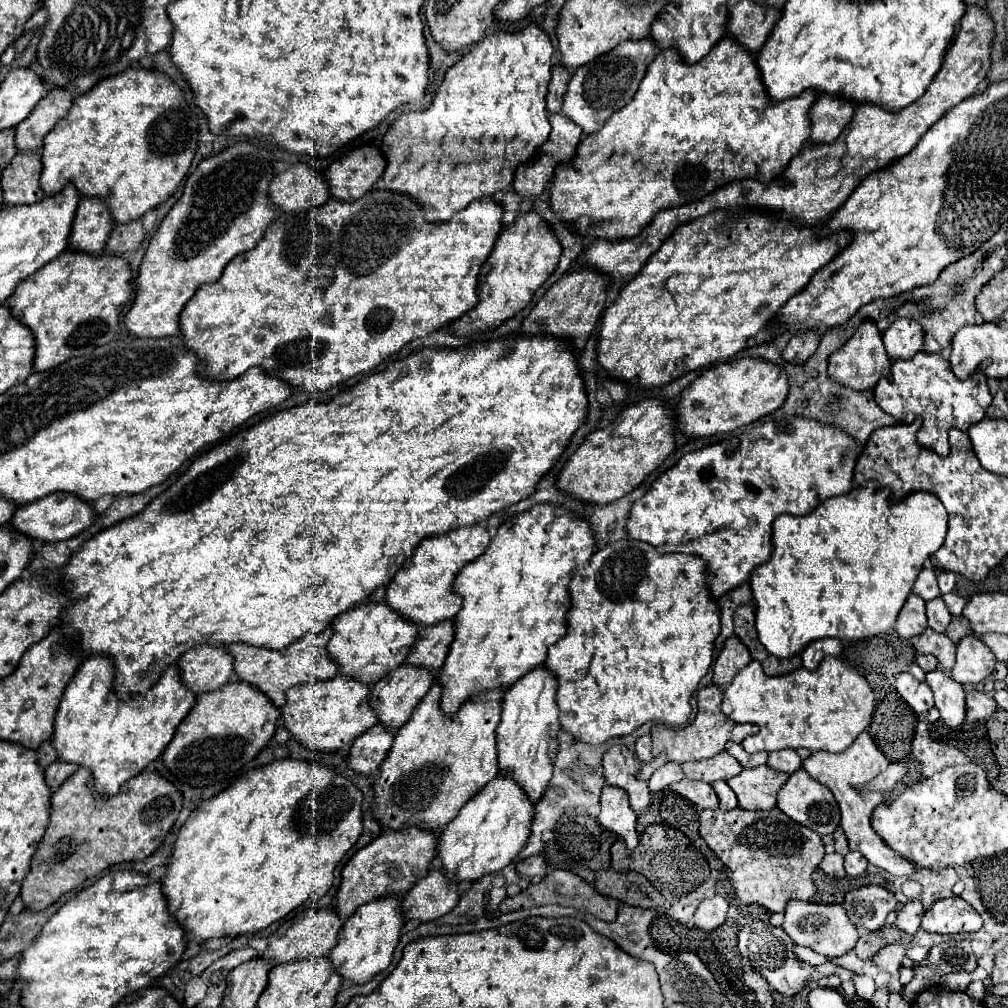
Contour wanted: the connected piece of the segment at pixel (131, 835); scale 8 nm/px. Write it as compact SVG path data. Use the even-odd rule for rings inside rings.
M79 767L67 783L53 793L49 827L21 887L25 907L33 911L41 911L63 893L79 889L109 865L149 857L161 845L183 807L183 793L157 771L141 771L139 777L131 777L115 797L95 793L89 787L91 779L91 771Z

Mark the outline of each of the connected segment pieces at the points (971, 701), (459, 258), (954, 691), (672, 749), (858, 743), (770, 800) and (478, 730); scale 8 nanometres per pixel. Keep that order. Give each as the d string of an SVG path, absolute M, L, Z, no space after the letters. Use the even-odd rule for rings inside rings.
M971 689L967 693L967 721L969 723L991 717L995 713L995 709L997 709L997 703L991 695L977 691L977 689Z
M371 189L371 191L367 191L367 195L363 195L359 201L353 201L353 203L331 197L319 209L301 211L299 215L279 215L277 221L265 231L265 237L257 243L255 249L245 251L245 253L237 255L235 259L231 259L227 263L227 267L223 269L223 275L219 277L219 281L215 281L211 285L201 285L197 289L197 293L193 295L193 299L187 303L187 307L181 313L181 333L185 337L185 345L191 351L195 351L195 355L199 355L199 359L203 363L201 373L209 379L217 379L217 381L235 379L235 377L243 375L247 369L259 365L269 375L273 375L277 379L285 379L293 387L301 387L301 389L313 391L313 393L327 391L331 385L337 385L353 375L359 375L359 373L365 373L365 371L377 367L383 359L397 353L411 339L431 335L437 329L441 329L443 325L447 325L447 323L459 319L463 313L471 311L471 307L475 307L475 303L479 299L477 287L475 287L475 277L479 275L481 265L487 261L487 257L493 249L493 243L503 229L501 217L503 217L503 205L491 197L491 199L479 199L475 203L471 203L471 207L467 207L465 211L461 211L459 215L455 215L455 219L449 219L447 223L427 223L423 207L413 203L413 199L409 195L403 195L397 191L387 191L387 189Z
M943 671L927 673L927 685L935 695L935 707L947 727L957 727L965 719L965 691Z
M707 685L697 693L697 717L693 723L681 727L681 729L667 729L667 727L653 727L653 739L655 739L655 751L665 751L669 761L675 763L687 763L687 761L701 761L707 757L713 757L717 753L725 751L727 741L741 743L747 735L759 733L759 727L755 725L739 725L721 711L721 699L723 699L723 689L717 685Z
M863 731L855 739L855 743L843 753L817 751L803 761L803 769L815 781L829 787L829 791L835 795L839 809L841 809L841 827L849 839L849 847L855 851L861 851L869 859L869 863L873 863L893 875L911 875L915 871L915 865L901 859L899 855L895 855L895 851L891 851L887 845L883 845L871 827L871 813L881 803L883 797L879 793L863 793L863 789L861 789L865 783L875 779L887 765L889 765L887 757L877 749L877 745L873 743L873 739L867 731Z
M763 765L755 769L745 769L743 773L731 777L727 785L735 791L741 809L769 811L777 805L777 791L787 779L787 773L773 771L767 765Z
M437 681L433 683L429 693L415 707L411 719L395 733L393 747L381 763L381 777L373 783L379 799L375 801L373 815L383 829L401 829L409 825L427 827L431 831L443 829L483 785L499 775L499 767L495 767L495 727L499 725L499 711L503 711L503 695L503 687L471 695L471 699L467 699L453 717L449 717L441 709L441 685Z

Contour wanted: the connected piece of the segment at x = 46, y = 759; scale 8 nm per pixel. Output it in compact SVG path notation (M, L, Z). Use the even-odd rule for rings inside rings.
M47 739L47 743L43 743L43 747L39 747L39 765L45 769L45 767L49 767L55 759L57 759L57 751L55 751L55 747L53 747L53 741Z

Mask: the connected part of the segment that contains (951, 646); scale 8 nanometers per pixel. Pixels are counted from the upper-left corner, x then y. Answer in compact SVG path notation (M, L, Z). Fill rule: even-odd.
M925 629L921 635L911 639L913 647L917 649L917 653L931 653L939 659L939 663L943 665L945 671L951 671L953 663L955 663L955 643L943 635L943 633L935 633L931 629Z

